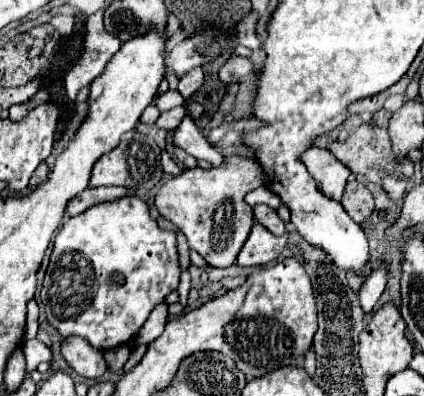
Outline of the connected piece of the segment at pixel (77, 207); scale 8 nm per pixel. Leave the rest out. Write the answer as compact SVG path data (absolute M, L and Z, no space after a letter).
M108 186L108 188L86 188L84 192L80 192L78 196L74 196L68 204L66 204L66 216L76 216L82 214L84 210L88 210L90 206L98 204L98 202L110 202L110 200L118 200L122 196L134 194L136 190L130 188L116 188L116 186Z

